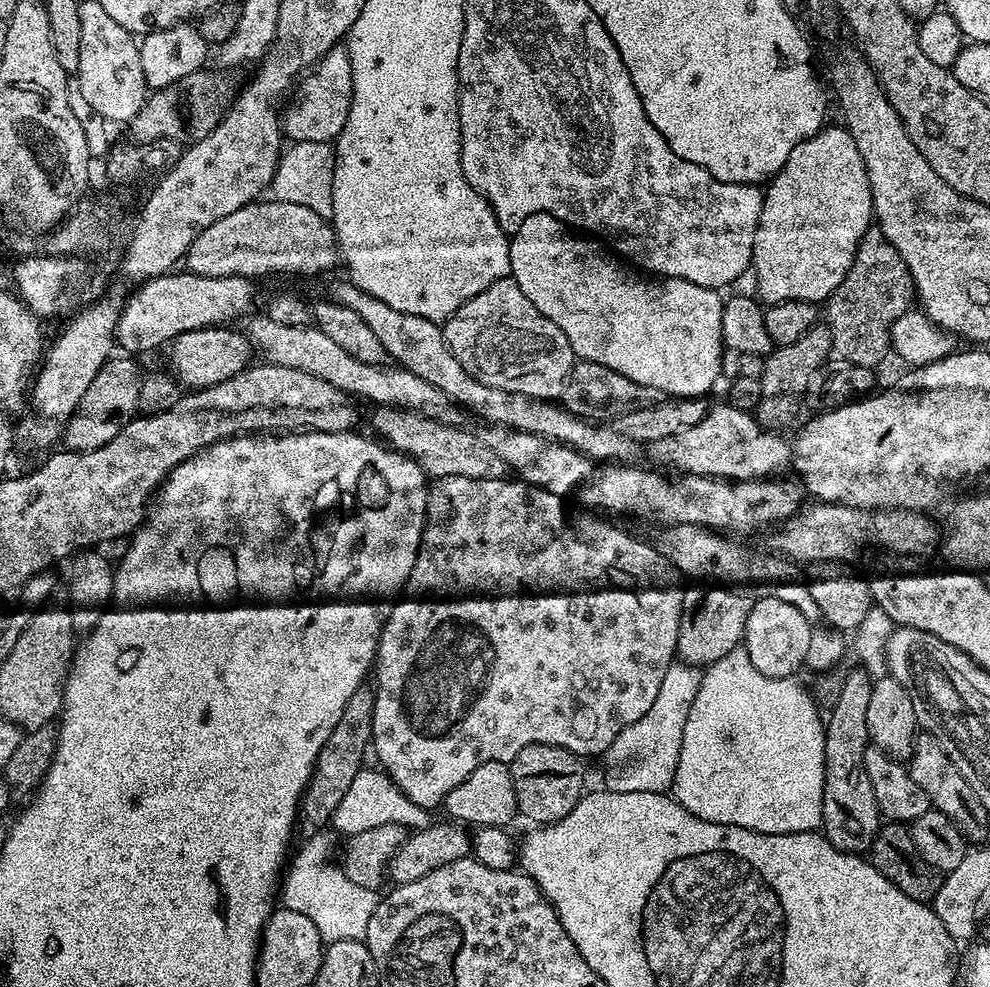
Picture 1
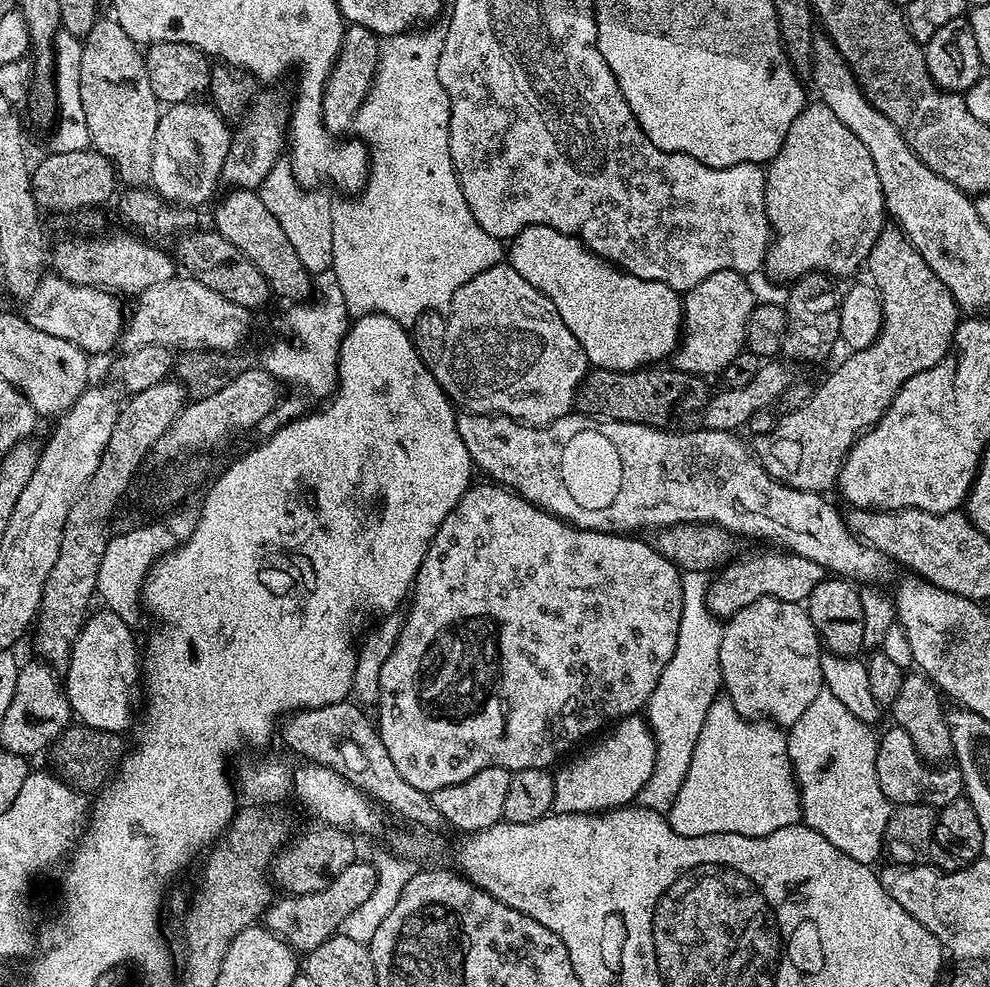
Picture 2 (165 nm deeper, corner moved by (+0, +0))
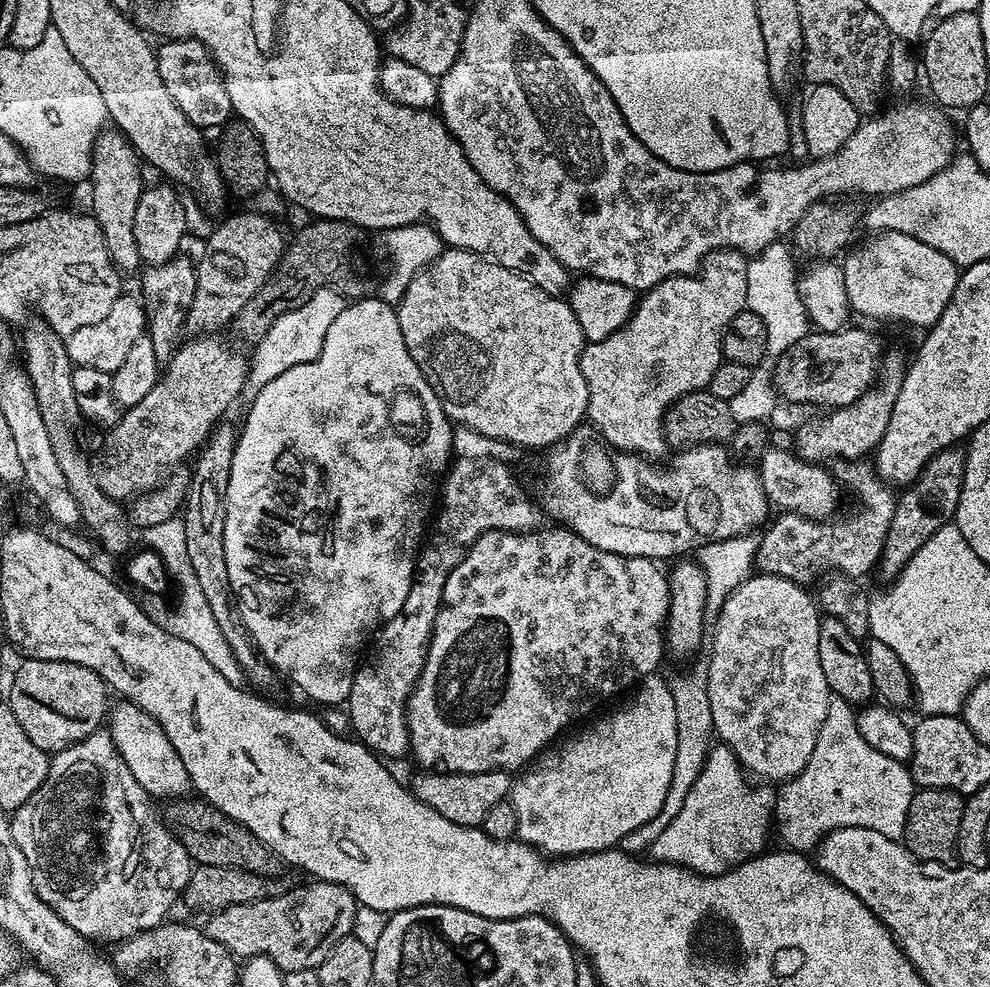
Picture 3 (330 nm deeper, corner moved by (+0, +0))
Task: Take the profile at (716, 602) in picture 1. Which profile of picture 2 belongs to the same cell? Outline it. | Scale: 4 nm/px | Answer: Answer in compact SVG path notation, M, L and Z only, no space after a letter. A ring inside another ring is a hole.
M783 554L784 556L752 556L749 560L729 563L715 573L708 585L708 610L717 618L731 618L746 606L773 596L775 600L785 600L791 604L803 605L808 596L826 578L825 570L810 558Z

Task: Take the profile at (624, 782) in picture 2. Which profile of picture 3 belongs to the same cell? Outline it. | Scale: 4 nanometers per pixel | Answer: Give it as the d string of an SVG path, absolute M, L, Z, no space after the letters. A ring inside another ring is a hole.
M660 674L645 676L635 692L629 708L620 708L586 725L573 736L557 739L513 779L510 799L518 818L516 836L525 844L539 848L552 858L604 852L616 848L626 834L638 830L638 826L646 826L646 822L662 810L666 790L670 790L670 774L674 774L674 754L678 754L674 694L671 683L667 679L664 681Z

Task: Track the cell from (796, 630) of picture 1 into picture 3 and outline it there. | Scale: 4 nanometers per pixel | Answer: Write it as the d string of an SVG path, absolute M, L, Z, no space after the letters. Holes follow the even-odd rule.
M753 574L749 576L738 590L734 590L726 598L719 612L715 613L716 629L712 632L712 653L708 656L708 672L706 671L706 683L708 686L708 705L712 715L712 726L715 735L733 752L740 762L745 773L757 776L757 781L783 782L791 780L810 762L810 754L814 752L814 746L818 740L818 734L822 730L822 722L826 722L826 706L828 705L829 690L826 682L826 674L822 674L822 662L818 662L818 626L822 619L821 609L807 587L803 584L796 584L781 576L766 576Z

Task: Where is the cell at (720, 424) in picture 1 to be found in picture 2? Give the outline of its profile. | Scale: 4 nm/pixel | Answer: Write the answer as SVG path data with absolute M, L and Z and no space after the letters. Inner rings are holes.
M885 226L881 230L868 255L867 268L872 275L869 276L871 283L875 284L882 302L884 321L878 338L869 348L848 354L821 384L815 385L812 396L804 405L793 412L783 413L769 432L755 437L754 455L760 465L778 482L791 488L827 493L827 488L837 483L840 467L844 465L844 459L848 457L856 439L884 417L898 390L904 388L904 383L914 378L914 374L922 374L922 370L930 370L930 366L942 362L952 346L956 326L962 319L962 309L942 278L938 278L938 274L926 266L926 258L914 250L899 228Z

